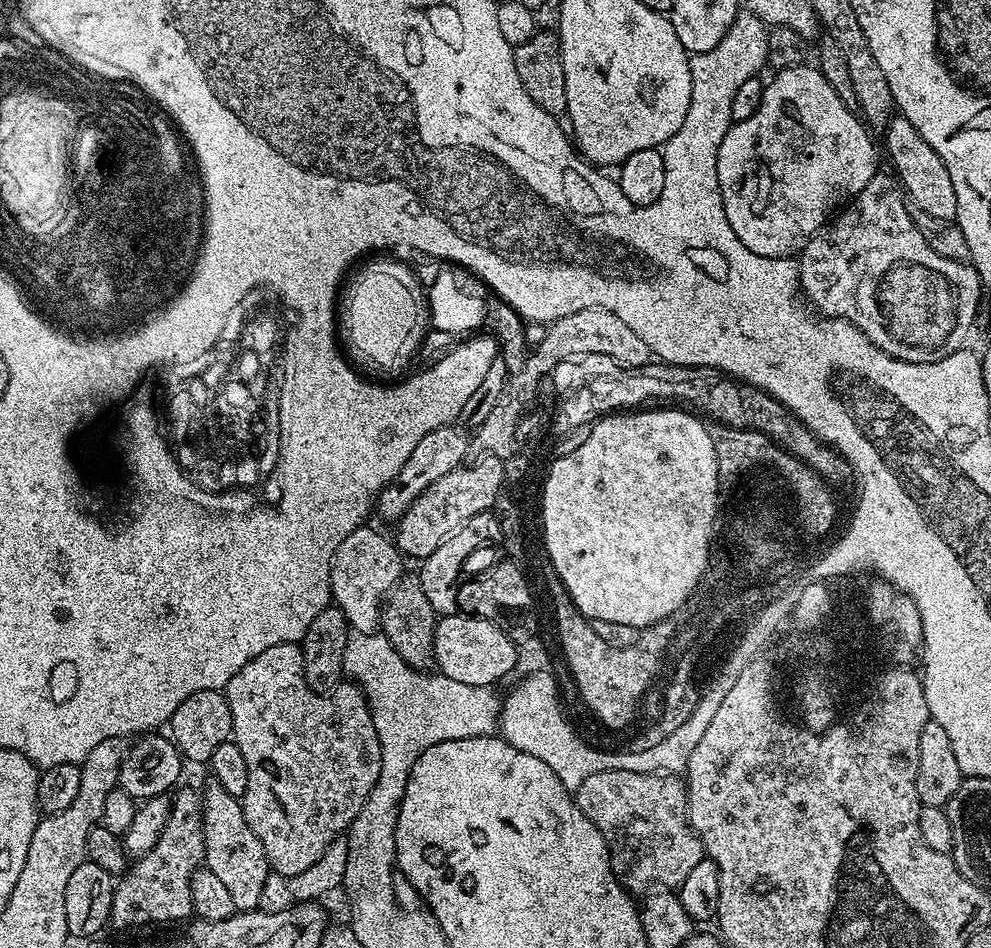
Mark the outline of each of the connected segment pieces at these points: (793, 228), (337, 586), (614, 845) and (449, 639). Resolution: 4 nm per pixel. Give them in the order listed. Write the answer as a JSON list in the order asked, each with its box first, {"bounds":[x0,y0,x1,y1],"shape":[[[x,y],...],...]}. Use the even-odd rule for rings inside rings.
[{"bounds":[718,64,878,258],"shape":[[[800,64],[796,68],[781,68],[773,76],[776,77],[772,81],[769,79],[764,85],[762,102],[758,106],[758,110],[754,110],[754,114],[750,114],[750,118],[728,125],[726,138],[722,138],[722,142],[718,146],[718,186],[722,194],[722,206],[726,210],[726,219],[730,222],[730,230],[734,230],[734,234],[738,234],[738,242],[742,242],[742,246],[746,246],[746,250],[754,250],[754,254],[770,258],[792,258],[806,246],[806,242],[810,242],[810,238],[822,225],[828,223],[830,217],[841,205],[851,201],[853,196],[857,196],[862,190],[862,186],[866,186],[866,182],[870,182],[870,178],[874,178],[878,174],[876,148],[872,145],[871,138],[868,137],[870,132],[863,119],[853,111],[850,105],[842,102],[842,98],[838,98],[834,86],[830,86],[830,82],[826,82],[819,67]]]},{"bounds":[330,526,405,633],"shape":[[[369,526],[356,528],[338,546],[332,559],[330,586],[335,607],[346,614],[353,633],[375,632],[380,628],[380,610],[393,586],[405,575],[405,557],[391,539]]]},{"bounds":[574,770,706,894],"shape":[[[602,770],[575,788],[574,799],[578,810],[598,826],[608,847],[612,873],[633,894],[647,893],[648,884],[679,889],[686,874],[706,859],[702,842],[688,821],[688,789],[679,775]]]},{"bounds":[434,616,518,686],"shape":[[[441,616],[436,621],[436,633],[434,634],[434,664],[439,675],[446,678],[454,678],[454,682],[462,682],[466,686],[496,686],[499,680],[516,664],[518,657],[517,641],[510,637],[498,626],[491,624],[480,616]]]}]

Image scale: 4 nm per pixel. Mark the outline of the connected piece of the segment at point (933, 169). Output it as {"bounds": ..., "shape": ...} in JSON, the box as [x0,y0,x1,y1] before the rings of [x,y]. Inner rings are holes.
{"bounds":[882,114,958,221],"shape":[[[899,114],[893,115],[889,120],[888,127],[883,129],[882,136],[884,136],[884,148],[888,151],[888,160],[892,163],[891,171],[898,177],[903,195],[911,204],[918,206],[918,210],[926,210],[926,214],[931,214],[933,218],[955,221],[958,214],[958,198],[954,195],[954,182],[950,182],[950,170],[946,170],[946,162],[938,158],[934,146],[930,146],[930,142],[926,142],[926,138],[922,138],[922,134],[914,130],[912,123]]]}

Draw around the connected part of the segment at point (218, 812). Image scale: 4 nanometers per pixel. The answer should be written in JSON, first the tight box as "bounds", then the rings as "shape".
{"bounds":[202,779,269,912],"shape":[[[209,779],[208,785],[202,788],[202,807],[204,810],[204,864],[222,881],[222,886],[230,893],[234,906],[241,912],[259,909],[262,898],[262,882],[266,882],[269,874],[266,850],[262,850],[262,842],[250,830],[244,817],[244,805],[234,794],[226,794],[218,781]]]}

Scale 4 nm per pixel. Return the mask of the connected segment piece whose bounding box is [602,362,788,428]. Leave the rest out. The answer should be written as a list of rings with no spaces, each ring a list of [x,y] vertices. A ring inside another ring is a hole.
[[[649,362],[642,368],[626,368],[619,373],[621,376],[612,376],[608,380],[608,389],[603,389],[602,400],[609,404],[612,410],[628,410],[639,402],[643,396],[661,396],[664,402],[680,402],[685,400],[697,413],[703,414],[709,421],[717,424],[728,425],[737,428],[740,424],[786,424],[787,406],[778,402],[770,393],[763,392],[753,384],[746,384],[742,380],[737,380],[735,376],[729,376],[726,372],[720,372],[716,368],[691,368],[688,364],[665,364],[663,362]]]

